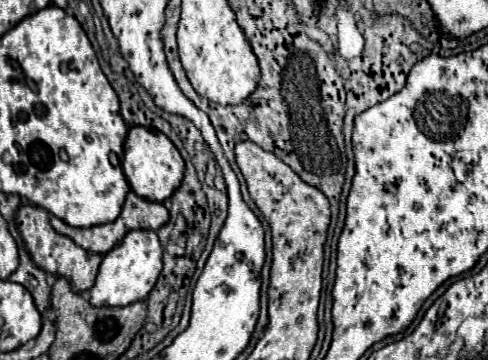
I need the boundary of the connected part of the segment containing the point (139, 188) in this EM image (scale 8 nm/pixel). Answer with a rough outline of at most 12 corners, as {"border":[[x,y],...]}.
{"border":[[134,125],[124,175],[134,193],[166,201],[184,177],[174,143]]}

